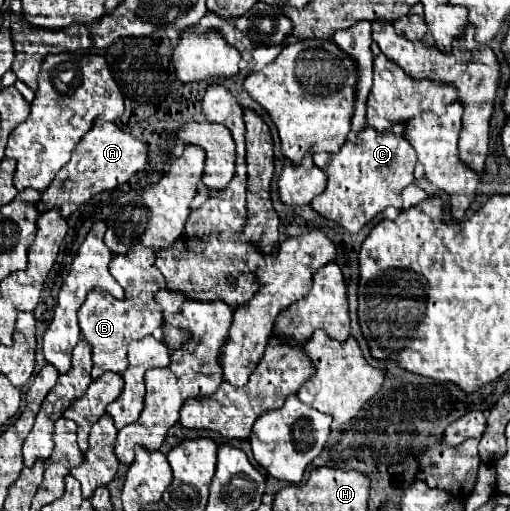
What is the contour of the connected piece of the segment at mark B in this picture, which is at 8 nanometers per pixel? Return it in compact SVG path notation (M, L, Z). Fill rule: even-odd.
M137 243L129 249L129 253L113 255L109 271L125 289L125 299L119 301L107 293L89 293L87 301L79 309L81 335L93 347L93 379L101 377L105 371L123 373L127 369L129 341L151 335L157 327L161 327L161 307L153 301L153 295L165 287L165 279L155 267L155 251Z

